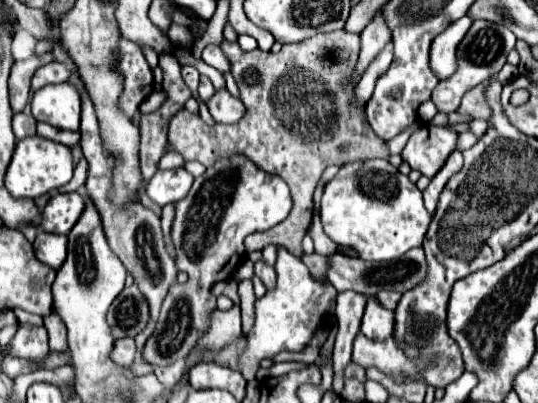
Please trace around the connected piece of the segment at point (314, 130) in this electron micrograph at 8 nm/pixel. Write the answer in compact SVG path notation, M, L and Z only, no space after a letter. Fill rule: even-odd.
M334 30L296 44L284 44L278 54L262 50L244 52L238 42L222 40L222 52L232 64L232 76L240 88L246 116L236 126L216 124L214 128L208 128L200 116L178 112L170 122L168 150L180 152L184 160L198 160L206 168L216 160L242 154L260 170L278 174L290 186L294 206L284 222L266 232L250 234L244 240L244 246L246 252L254 252L268 244L278 244L302 258L302 238L308 232L314 208L312 194L326 166L336 162L336 158L352 158L352 162L390 158L386 140L376 136L366 120L364 104L352 106L356 84L350 84L350 76L358 62L360 36ZM342 144L350 146L348 152L338 150Z

